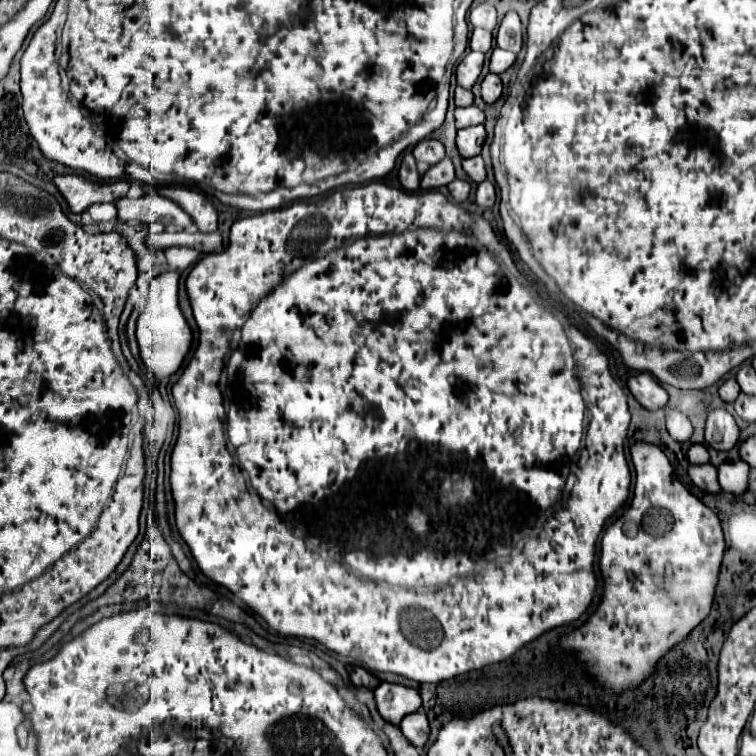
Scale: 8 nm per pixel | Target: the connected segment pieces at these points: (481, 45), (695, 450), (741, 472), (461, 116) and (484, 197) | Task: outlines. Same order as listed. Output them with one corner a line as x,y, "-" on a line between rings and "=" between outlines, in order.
474,29
470,35
470,49
486,53
492,47
492,35
486,29
=
692,445
690,451
688,451
688,461
692,465
702,465
702,463
710,461
710,455
708,455
708,451
706,451
704,445
=
742,459
724,461
718,467
718,481
722,485
722,491
732,495
744,495
748,489
748,473
750,467
=
476,105
458,107
454,111
454,115
456,115
456,129
464,129
464,127
472,127
472,125
484,123
484,113
=
482,181
476,189
476,203
480,207
492,207
496,201
496,189
490,181

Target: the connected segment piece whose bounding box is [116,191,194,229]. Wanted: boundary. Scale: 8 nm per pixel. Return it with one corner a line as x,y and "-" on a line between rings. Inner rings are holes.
148,191
140,199
122,197
120,201
116,201
116,207
118,207
118,219
124,223
140,221
148,225
152,221
170,219
176,221
176,229
186,229
194,223
174,201
158,195
156,191

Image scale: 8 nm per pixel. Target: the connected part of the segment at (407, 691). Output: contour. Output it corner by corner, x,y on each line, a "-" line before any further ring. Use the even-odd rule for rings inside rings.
380,683
374,689
374,697
380,715
392,725
398,725
406,715
418,711
422,705
420,693
416,689
396,683

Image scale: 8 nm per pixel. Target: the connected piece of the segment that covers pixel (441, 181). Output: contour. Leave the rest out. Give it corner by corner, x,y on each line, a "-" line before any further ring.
446,157
446,159
442,159
442,161
436,163
436,165
432,165
432,167
426,171
426,175
424,175
422,181
420,181
420,187
422,187
424,191
428,191
428,189
438,189
438,187
442,187
442,185
448,185
450,181
454,181
454,165
452,165
452,161

